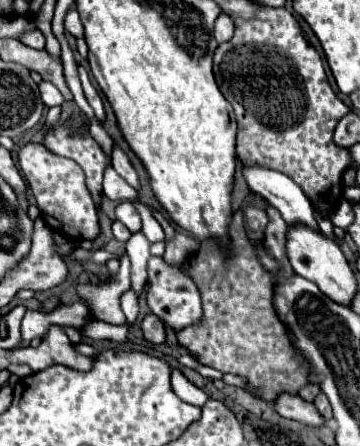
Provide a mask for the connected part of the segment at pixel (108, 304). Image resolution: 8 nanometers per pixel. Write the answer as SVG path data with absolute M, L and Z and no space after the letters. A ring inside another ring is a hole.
M121 254L121 268L119 272L109 277L99 276L99 286L85 284L77 286L79 296L83 296L89 302L89 310L95 318L109 322L109 324L125 324L125 316L119 308L119 296L129 290L129 258L127 254Z

